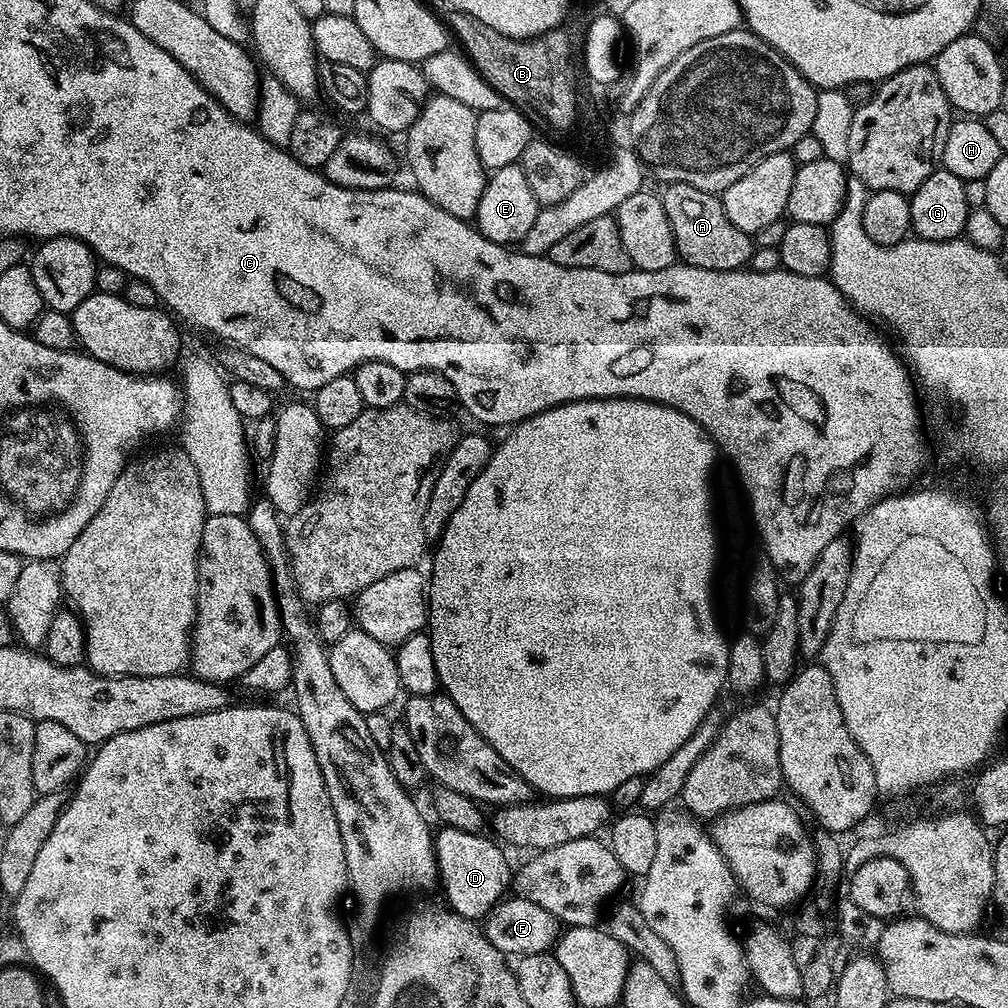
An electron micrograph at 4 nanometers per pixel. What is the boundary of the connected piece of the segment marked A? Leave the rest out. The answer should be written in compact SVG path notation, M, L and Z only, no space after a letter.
M670 184L663 190L666 218L670 220L670 230L674 230L676 255L683 263L702 270L739 272L751 261L753 237L726 218L723 199L717 193L685 184Z

